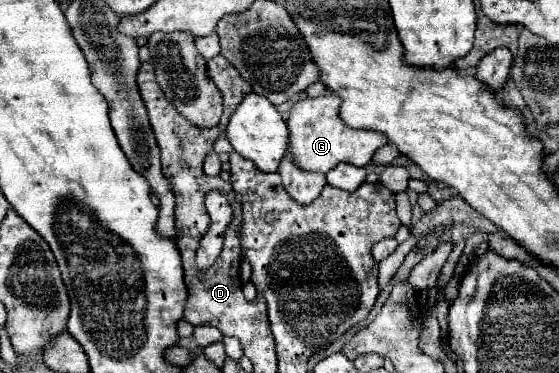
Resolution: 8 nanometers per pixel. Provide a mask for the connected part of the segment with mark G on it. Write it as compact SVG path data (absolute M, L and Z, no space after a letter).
M324 94L318 98L304 98L296 102L290 110L288 118L288 152L294 156L294 162L300 168L310 172L330 172L340 162L350 162L354 166L368 166L378 148L382 148L388 140L382 132L374 130L356 130L342 122L340 118L342 98L336 94Z

